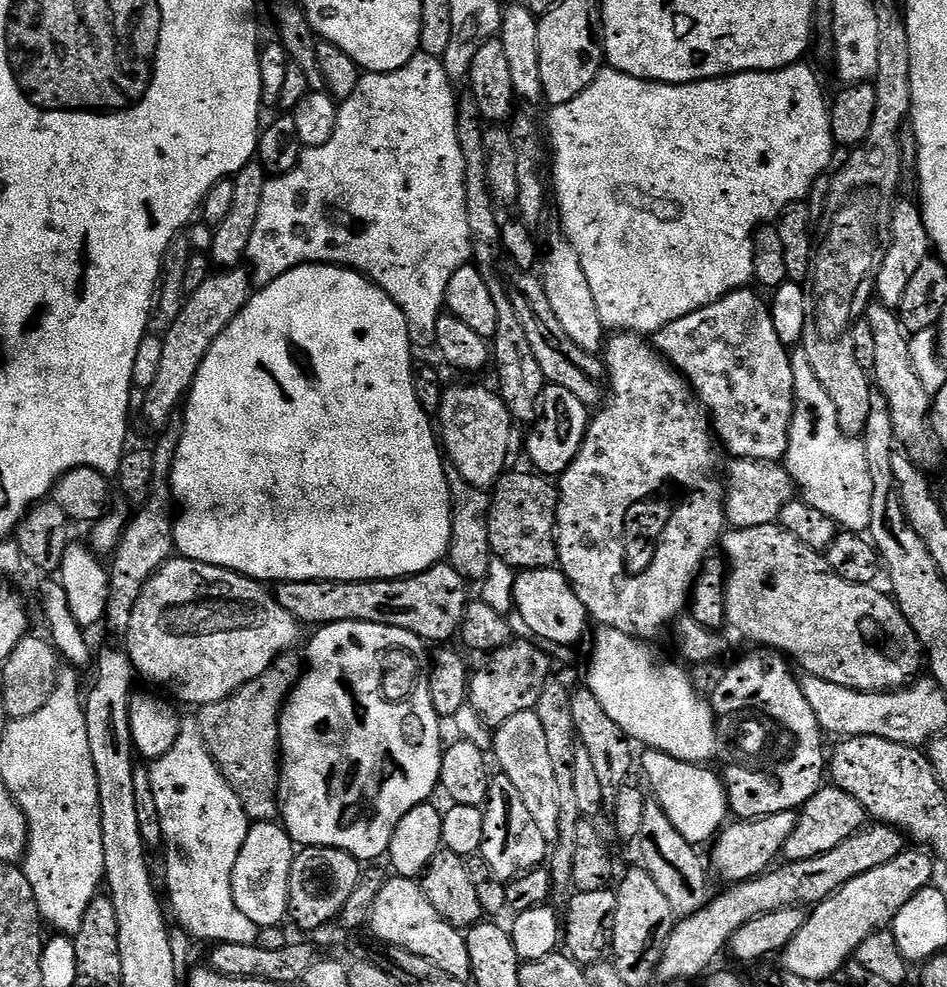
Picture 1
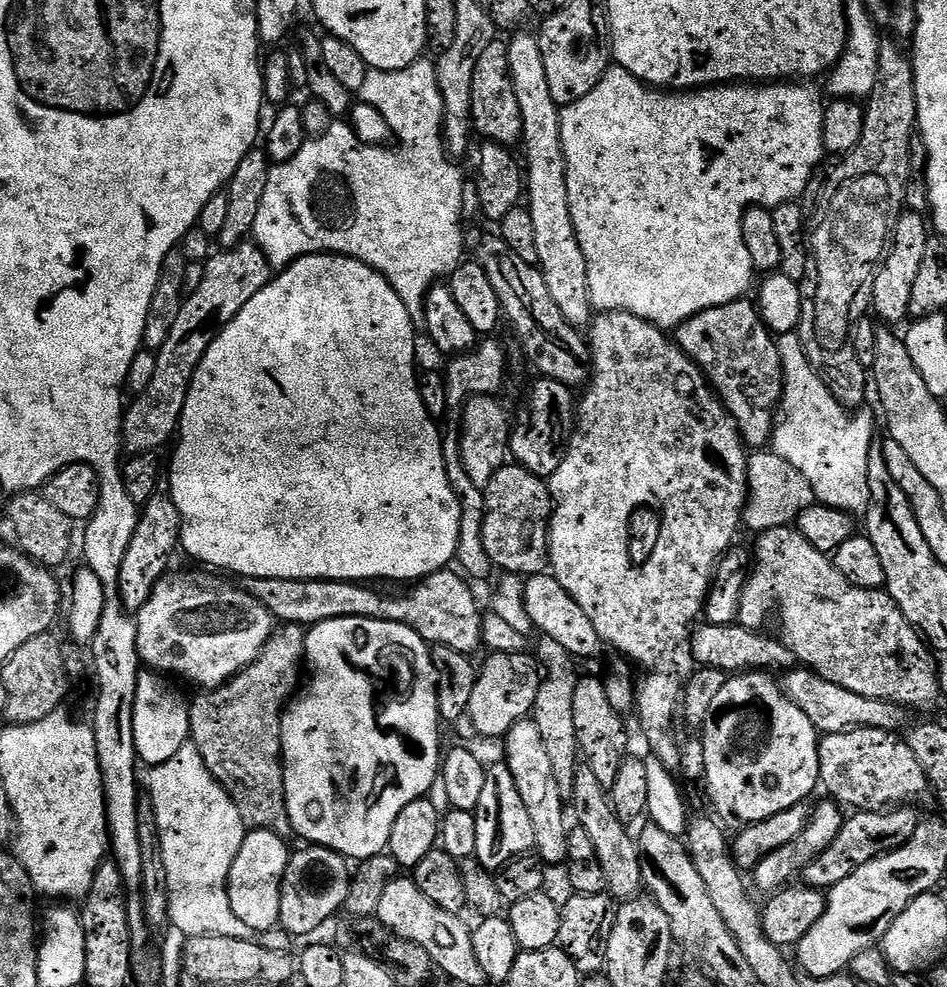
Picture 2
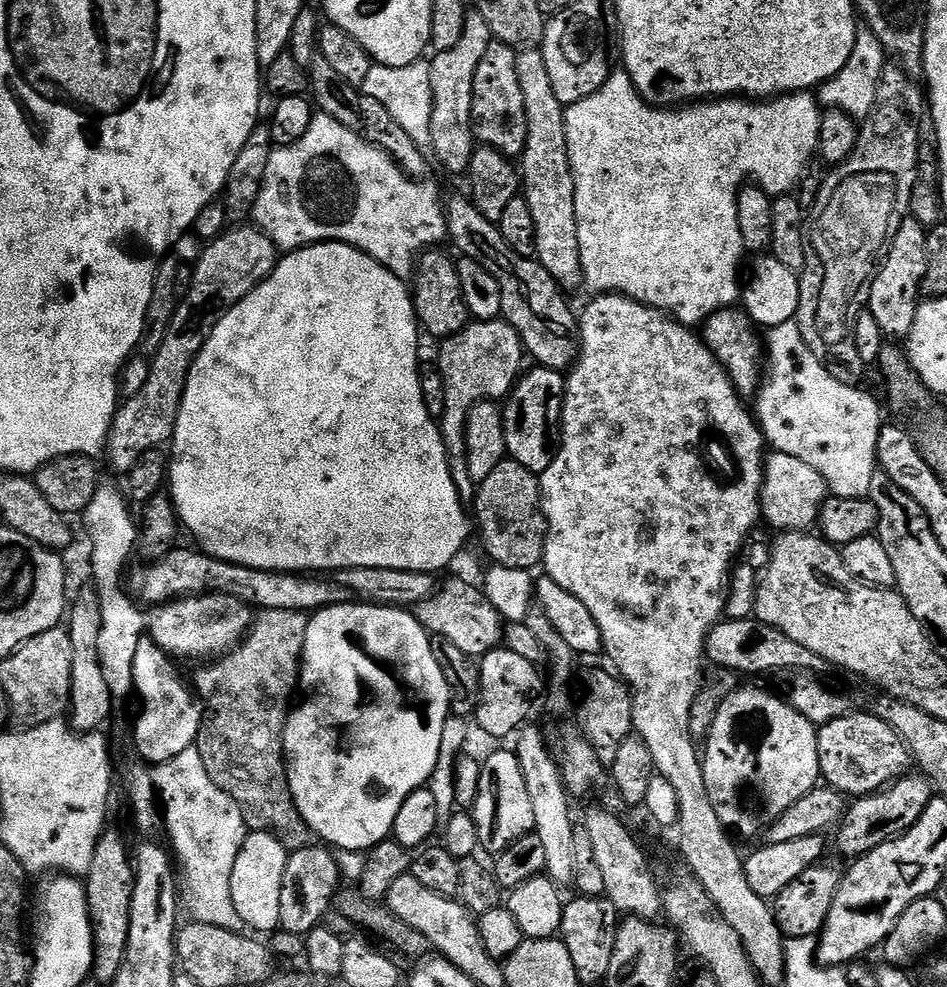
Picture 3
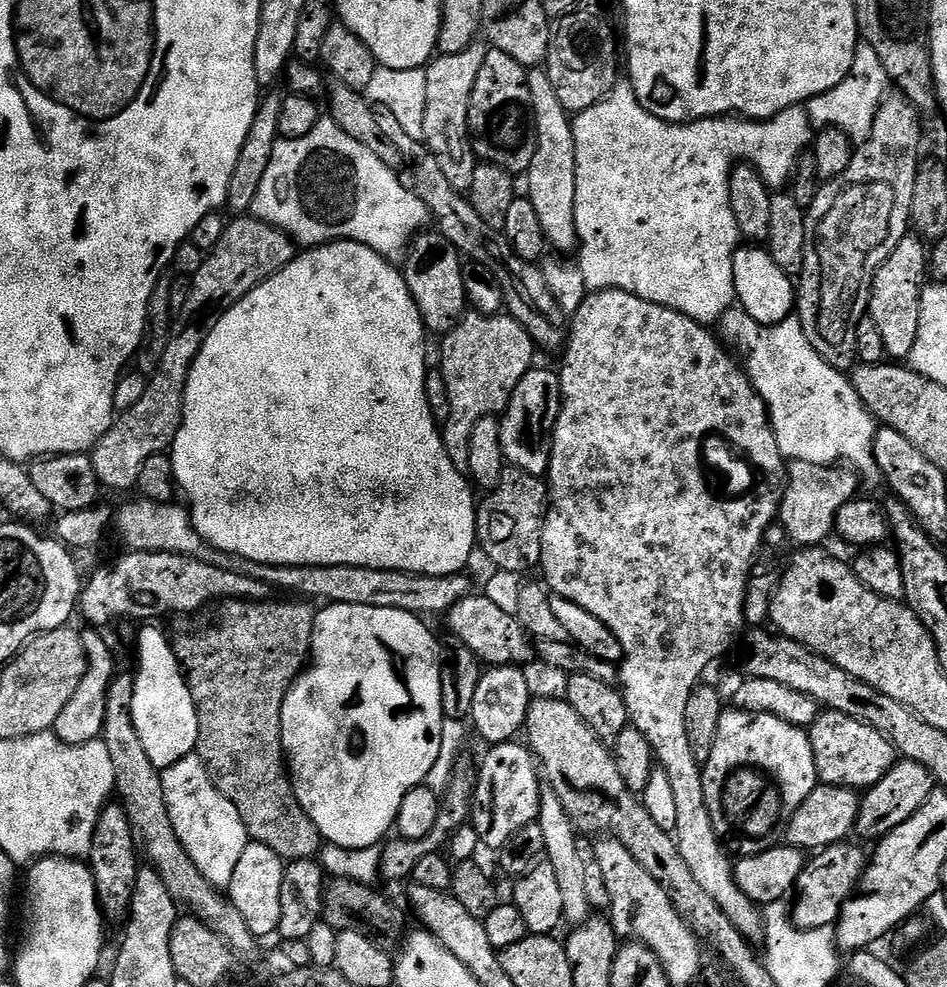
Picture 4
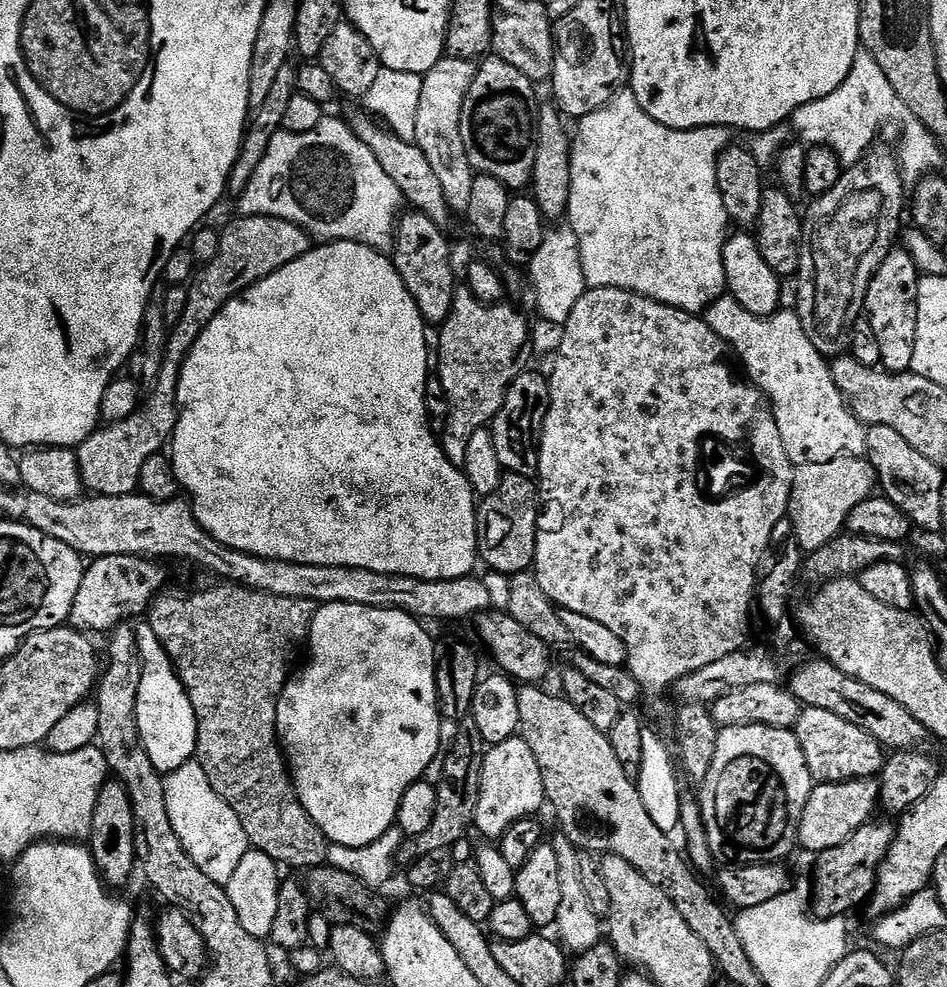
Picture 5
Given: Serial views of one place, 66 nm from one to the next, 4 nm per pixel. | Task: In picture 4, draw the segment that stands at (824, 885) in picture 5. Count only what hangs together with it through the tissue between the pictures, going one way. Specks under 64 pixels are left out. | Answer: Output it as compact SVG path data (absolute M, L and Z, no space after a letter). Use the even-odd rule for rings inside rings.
M832 842L825 852L807 861L806 867L800 874L798 887L795 889L796 905L790 908L793 924L801 931L822 930L835 925L840 919L844 903L851 900L860 887L860 877L866 867L866 856L863 856L854 845L849 842Z

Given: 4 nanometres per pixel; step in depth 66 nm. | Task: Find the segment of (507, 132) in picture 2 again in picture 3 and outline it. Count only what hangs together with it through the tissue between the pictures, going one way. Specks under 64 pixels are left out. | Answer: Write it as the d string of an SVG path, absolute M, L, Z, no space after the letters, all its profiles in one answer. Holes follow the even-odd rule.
M494 42L486 50L482 62L478 62L478 74L474 74L474 102L472 103L472 131L479 143L485 148L498 150L503 156L516 158L523 153L526 146L526 102L522 86L518 83L518 52L510 44Z

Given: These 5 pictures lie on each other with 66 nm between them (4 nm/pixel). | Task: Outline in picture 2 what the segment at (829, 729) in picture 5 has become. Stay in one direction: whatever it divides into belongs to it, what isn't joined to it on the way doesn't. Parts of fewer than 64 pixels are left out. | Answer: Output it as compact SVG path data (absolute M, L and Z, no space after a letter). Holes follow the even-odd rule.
M851 728L848 732L830 732L827 733L821 739L820 742L820 784L822 788L825 788L827 795L831 799L839 802L841 805L847 806L849 804L849 809L858 812L883 812L889 806L908 806L916 800L919 796L929 795L930 785L926 774L924 773L924 768L918 762L918 758L914 758L914 750L910 750L910 746L903 739L899 740L899 735L887 732L886 730L878 730L877 728Z

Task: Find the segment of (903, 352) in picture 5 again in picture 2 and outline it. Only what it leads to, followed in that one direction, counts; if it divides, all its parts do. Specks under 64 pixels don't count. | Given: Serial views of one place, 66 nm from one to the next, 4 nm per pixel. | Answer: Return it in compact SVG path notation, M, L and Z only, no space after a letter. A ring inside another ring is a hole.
M905 210L900 213L896 223L892 225L890 251L887 253L880 271L876 273L872 291L872 308L874 312L877 312L875 315L885 325L897 326L896 324L909 319L910 290L914 290L914 278L918 278L918 266L922 266L922 258L926 255L926 242L929 235L929 221L918 212Z

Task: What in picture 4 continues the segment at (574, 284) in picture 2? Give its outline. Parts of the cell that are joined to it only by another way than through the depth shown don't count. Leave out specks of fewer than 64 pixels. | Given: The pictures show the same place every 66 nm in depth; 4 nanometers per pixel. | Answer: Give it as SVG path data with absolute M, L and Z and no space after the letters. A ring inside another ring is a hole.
M532 70L527 73L528 77L528 95L530 97L530 116L534 121L534 128L536 124L536 136L534 135L534 143L536 149L534 150L534 158L530 162L528 171L526 173L526 179L528 179L528 192L526 192L526 198L534 206L534 214L538 214L538 222L542 226L544 231L544 239L549 249L557 248L560 252L572 252L575 253L578 248L578 237L576 235L576 143L574 142L574 134L572 133L572 120L570 119L570 113L568 109L562 106L562 102L558 102L558 94L554 90L554 82L550 82L547 71L544 70Z

